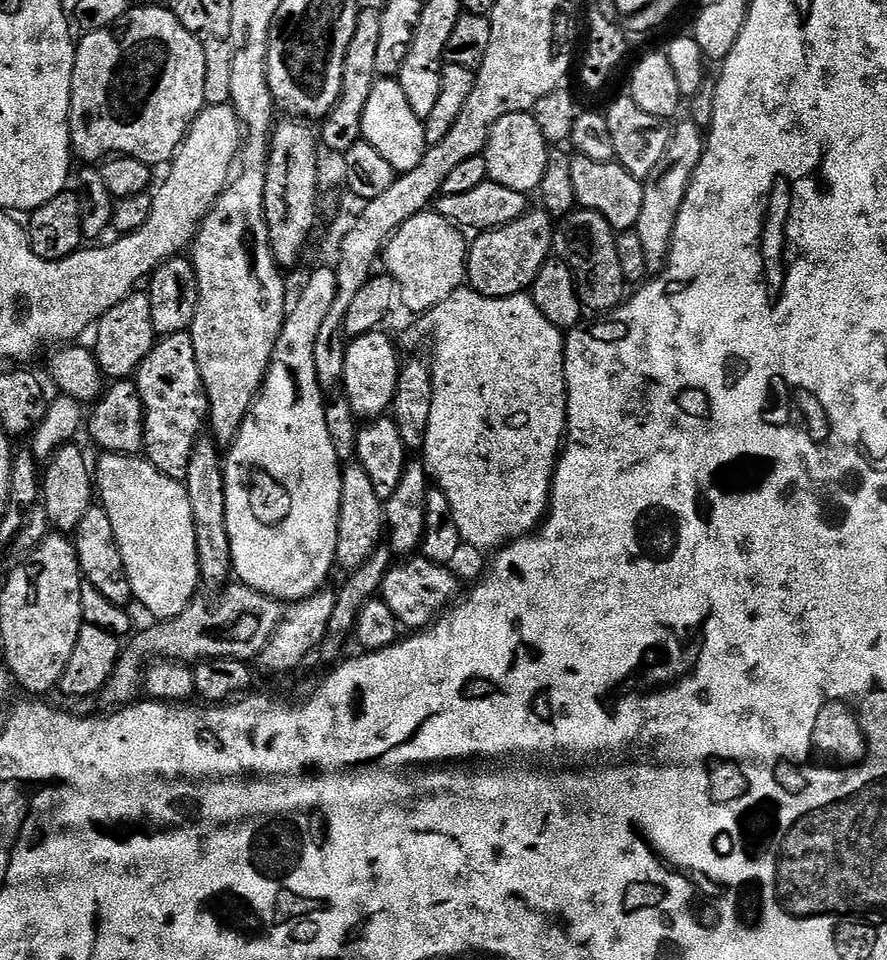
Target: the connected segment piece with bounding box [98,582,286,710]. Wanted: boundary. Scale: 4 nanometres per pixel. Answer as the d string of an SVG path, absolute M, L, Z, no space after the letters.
M229 582L209 596L212 597L207 600L204 594L197 595L182 614L152 622L149 628L142 629L140 633L137 631L127 641L129 644L121 647L118 662L98 693L98 700L105 704L105 709L131 704L141 695L144 669L153 658L163 658L168 662L199 662L229 656L245 662L255 661L286 611L281 601L239 582Z

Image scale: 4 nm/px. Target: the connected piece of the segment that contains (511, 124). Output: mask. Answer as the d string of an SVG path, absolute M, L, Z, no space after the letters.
M531 112L506 114L506 118L499 120L490 130L482 153L488 179L495 184L510 186L510 190L518 190L525 194L535 193L542 182L542 170L546 168L549 147Z

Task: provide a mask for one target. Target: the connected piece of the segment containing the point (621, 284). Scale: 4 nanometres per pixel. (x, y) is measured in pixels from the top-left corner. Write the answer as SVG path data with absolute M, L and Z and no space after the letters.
M577 207L555 221L552 230L552 251L555 259L565 264L574 278L581 305L596 314L607 314L625 299L626 281L618 262L617 233L598 214L589 208Z

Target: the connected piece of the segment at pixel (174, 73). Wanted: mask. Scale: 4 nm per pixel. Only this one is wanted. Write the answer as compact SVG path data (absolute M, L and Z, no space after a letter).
M157 6L154 8L129 7L128 13L118 22L114 22L109 28L94 30L83 33L76 44L76 61L74 62L74 74L72 75L72 97L70 98L70 114L68 115L68 125L72 135L72 151L75 159L80 162L100 162L105 158L113 156L129 156L138 158L138 162L146 162L149 166L167 165L175 156L180 144L188 134L188 128L196 120L196 115L206 107L204 95L206 94L206 54L204 47L178 22L178 18L172 12L171 7Z

